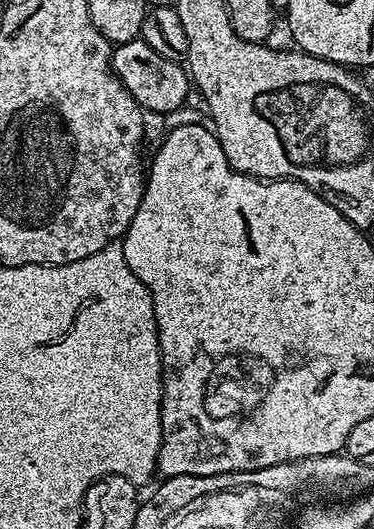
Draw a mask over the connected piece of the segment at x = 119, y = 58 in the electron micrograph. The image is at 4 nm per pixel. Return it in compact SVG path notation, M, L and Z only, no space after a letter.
M141 40L118 43L111 51L111 70L121 80L129 96L133 96L133 100L137 100L137 104L150 113L152 110L155 114L171 114L174 110L184 109L187 95L193 90L193 83L180 63L161 56L161 52L153 52L153 48Z

